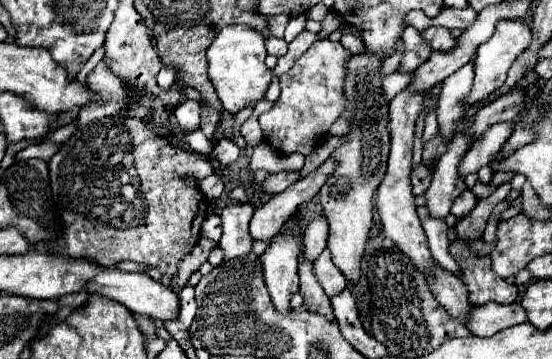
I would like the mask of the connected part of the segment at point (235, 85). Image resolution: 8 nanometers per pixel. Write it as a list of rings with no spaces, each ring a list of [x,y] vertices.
[[[224,26],[208,48],[208,74],[218,92],[218,98],[230,114],[236,114],[250,102],[258,102],[264,98],[266,88],[272,80],[272,72],[264,64],[266,46],[262,32],[250,26]]]

